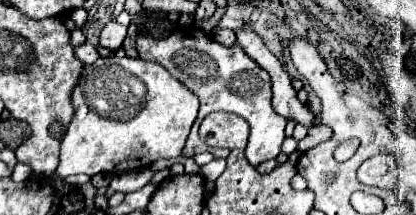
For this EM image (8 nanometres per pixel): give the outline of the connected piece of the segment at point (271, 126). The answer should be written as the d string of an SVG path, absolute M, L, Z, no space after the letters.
M191 26L191 29L186 32L185 29L179 29L164 39L139 36L137 52L139 52L139 58L165 66L165 70L169 70L173 78L183 82L201 102L199 116L191 128L191 134L187 138L187 144L181 152L181 156L191 158L199 152L211 152L215 158L227 156L225 148L211 148L199 140L199 126L201 126L203 118L211 112L233 112L249 122L249 126L251 126L249 162L253 166L259 166L261 162L279 156L281 142L285 140L287 120L279 118L279 114L275 114L275 110L271 108L269 74L257 62L253 62L239 44L233 44L231 48L227 48L227 46L215 42L201 28Z

